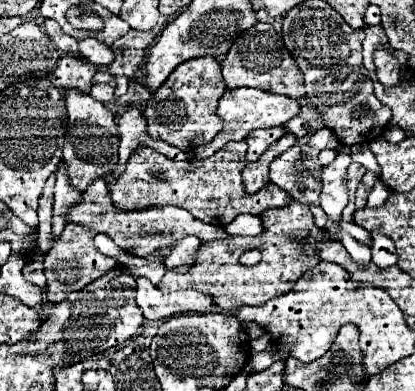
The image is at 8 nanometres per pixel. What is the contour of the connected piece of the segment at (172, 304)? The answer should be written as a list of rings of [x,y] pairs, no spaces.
[[[144,277],[138,279],[136,303],[146,319],[164,319],[176,313],[214,313],[214,301],[194,289],[162,293]]]

